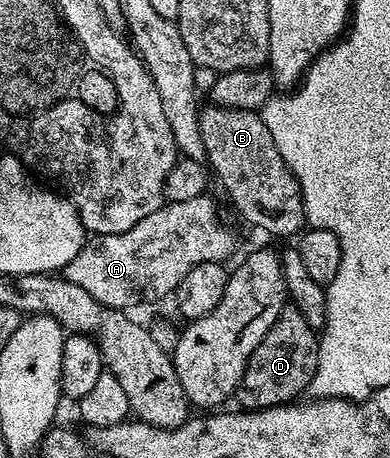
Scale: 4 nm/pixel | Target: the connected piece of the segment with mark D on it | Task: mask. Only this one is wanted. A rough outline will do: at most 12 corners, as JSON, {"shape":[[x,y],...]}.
{"shape":[[286,304],[234,393],[247,411],[295,401],[317,372],[316,330]]}

